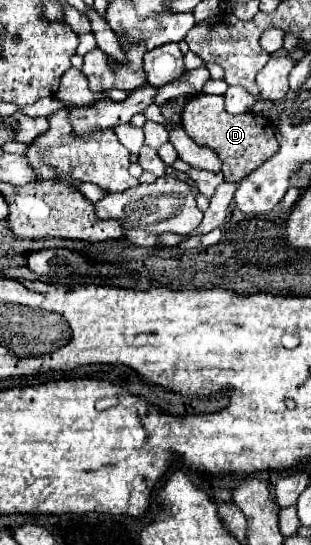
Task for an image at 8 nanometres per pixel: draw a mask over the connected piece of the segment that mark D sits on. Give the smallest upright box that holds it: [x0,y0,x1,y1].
[181,94,279,182]

